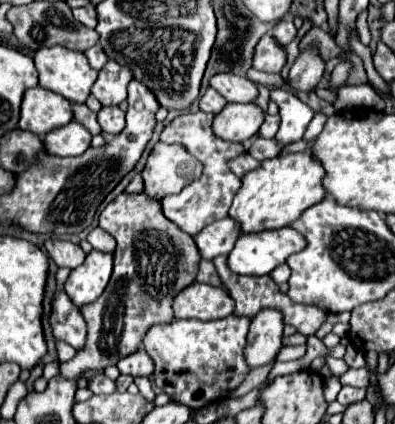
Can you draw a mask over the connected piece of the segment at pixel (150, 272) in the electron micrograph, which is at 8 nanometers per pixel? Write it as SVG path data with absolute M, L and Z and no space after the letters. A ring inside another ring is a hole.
M144 194L116 196L100 214L98 224L100 224L100 228L104 228L106 232L110 232L116 238L118 248L114 252L114 272L112 272L112 278L110 278L104 294L96 302L80 306L80 312L88 324L86 348L80 350L70 362L60 364L60 374L64 378L74 378L88 368L98 370L98 368L116 364L120 358L124 358L140 348L150 326L172 322L174 320L172 302L186 286L196 282L196 274L198 274L200 260L202 260L194 240L186 232L176 228L176 224L172 224L168 218L164 218L164 214L160 214L158 200L152 200Z

